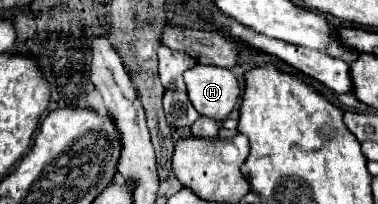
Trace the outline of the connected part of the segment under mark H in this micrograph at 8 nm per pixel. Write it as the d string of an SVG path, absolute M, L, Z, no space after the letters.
M195 64L185 72L189 100L201 116L225 120L239 100L239 82L231 70Z

